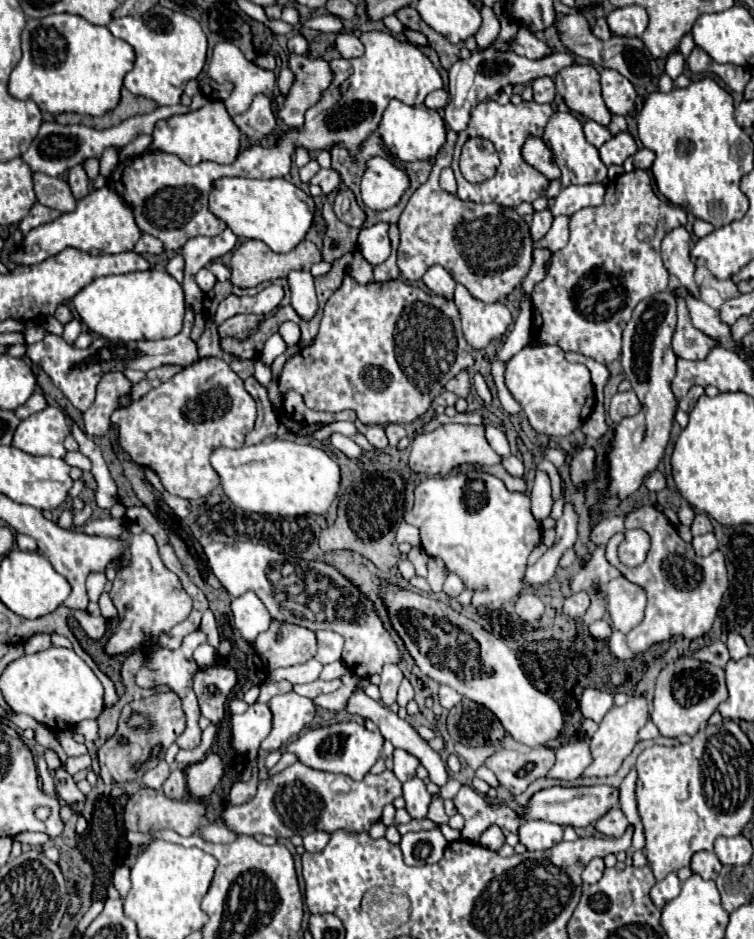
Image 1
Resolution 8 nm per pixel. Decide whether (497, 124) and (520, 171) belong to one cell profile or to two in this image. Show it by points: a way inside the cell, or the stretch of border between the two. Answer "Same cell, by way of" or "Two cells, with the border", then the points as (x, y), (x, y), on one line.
Same cell, by way of (498, 140), (508, 145)

